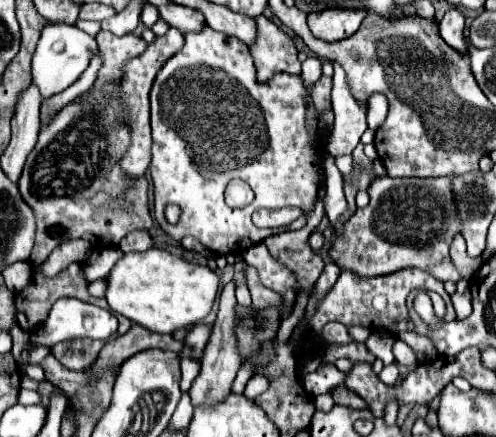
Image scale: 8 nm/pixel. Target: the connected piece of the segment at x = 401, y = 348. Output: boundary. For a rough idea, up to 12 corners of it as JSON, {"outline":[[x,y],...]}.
{"outline":[[394,341],[392,353],[400,365],[418,363],[404,341]]}

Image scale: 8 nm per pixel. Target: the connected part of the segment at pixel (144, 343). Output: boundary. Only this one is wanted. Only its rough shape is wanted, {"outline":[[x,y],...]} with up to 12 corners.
{"outline":[[134,323],[122,337],[106,341],[92,371],[120,367],[152,347],[178,353],[182,341],[156,335]]}

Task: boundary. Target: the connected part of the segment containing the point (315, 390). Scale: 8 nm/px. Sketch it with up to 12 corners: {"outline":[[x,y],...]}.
{"outline":[[322,367],[302,377],[304,389],[314,397],[344,383],[346,373]]}

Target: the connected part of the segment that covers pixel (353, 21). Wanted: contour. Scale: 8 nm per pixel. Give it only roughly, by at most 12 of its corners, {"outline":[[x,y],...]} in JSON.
{"outline":[[326,9],[308,15],[322,41],[354,35],[366,11]]}

